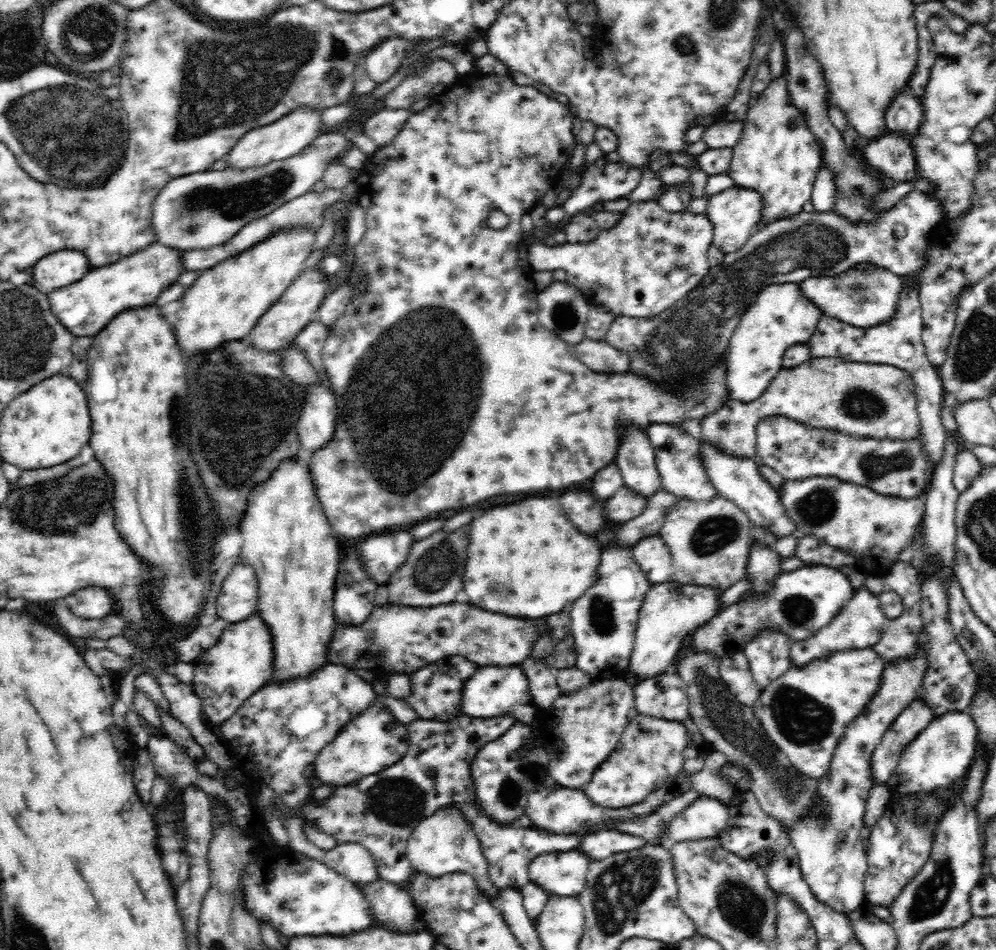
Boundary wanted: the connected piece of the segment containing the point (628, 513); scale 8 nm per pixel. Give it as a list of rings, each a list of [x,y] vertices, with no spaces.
[[[624,486],[603,504],[605,516],[612,517],[614,521],[619,523],[625,523],[636,518],[636,516],[640,516],[646,510],[648,497],[631,490],[628,486]]]

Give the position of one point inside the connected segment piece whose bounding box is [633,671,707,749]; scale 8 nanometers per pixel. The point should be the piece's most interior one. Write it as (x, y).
(665, 697)

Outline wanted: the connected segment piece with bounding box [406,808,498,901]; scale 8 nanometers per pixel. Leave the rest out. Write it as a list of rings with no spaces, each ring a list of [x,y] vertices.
[[[444,808],[444,810],[436,812],[434,816],[430,816],[430,818],[426,818],[426,820],[421,820],[407,842],[406,854],[408,860],[417,874],[425,874],[432,879],[440,879],[444,874],[450,874],[451,872],[466,872],[472,875],[476,881],[476,885],[495,901],[496,896],[498,896],[498,890],[496,886],[491,886],[488,880],[488,865],[486,859],[480,850],[478,839],[473,835],[471,826],[463,820],[463,816],[464,814],[461,814],[461,812],[455,808]]]

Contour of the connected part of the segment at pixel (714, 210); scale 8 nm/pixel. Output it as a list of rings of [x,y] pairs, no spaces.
[[[735,184],[732,188],[712,195],[709,198],[705,213],[714,223],[713,244],[724,254],[740,250],[754,233],[755,225],[762,220],[764,212],[764,195],[756,188]]]

